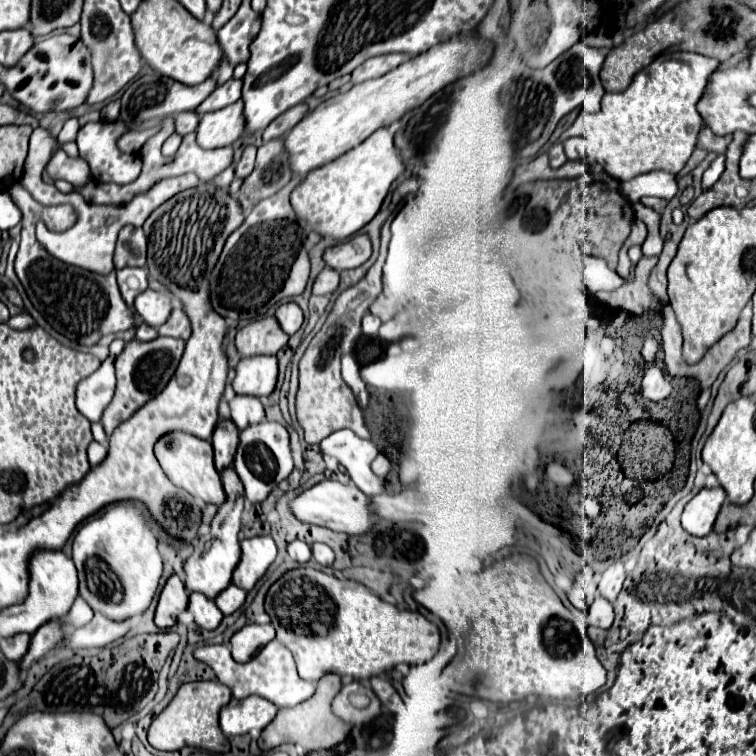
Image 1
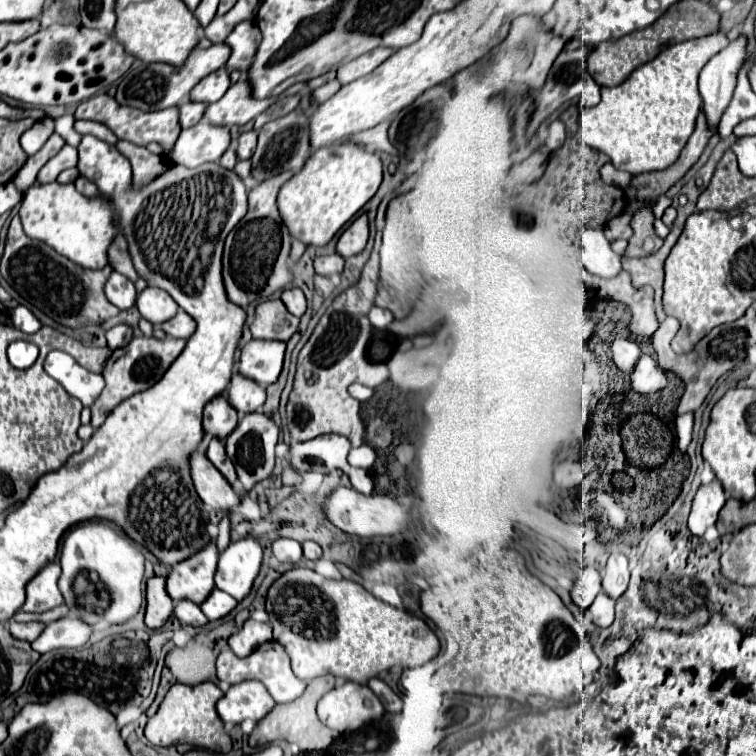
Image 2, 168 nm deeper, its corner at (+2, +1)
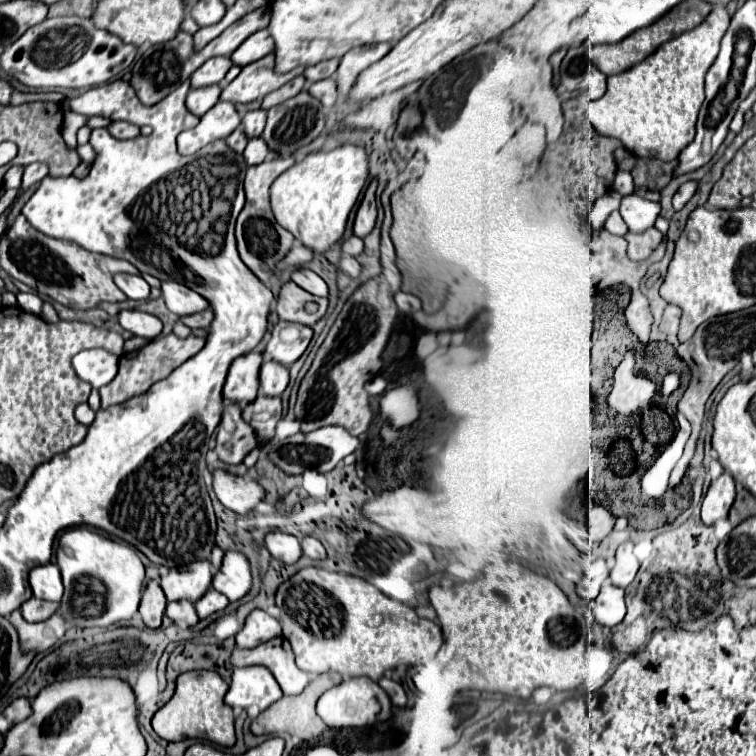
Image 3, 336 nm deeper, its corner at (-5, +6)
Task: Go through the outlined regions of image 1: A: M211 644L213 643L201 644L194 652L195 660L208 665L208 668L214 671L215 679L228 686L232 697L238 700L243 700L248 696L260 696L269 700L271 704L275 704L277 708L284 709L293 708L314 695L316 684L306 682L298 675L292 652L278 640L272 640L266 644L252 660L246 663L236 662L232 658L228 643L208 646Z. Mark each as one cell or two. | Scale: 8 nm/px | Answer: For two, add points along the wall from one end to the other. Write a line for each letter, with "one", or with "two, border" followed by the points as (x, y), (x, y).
A: one

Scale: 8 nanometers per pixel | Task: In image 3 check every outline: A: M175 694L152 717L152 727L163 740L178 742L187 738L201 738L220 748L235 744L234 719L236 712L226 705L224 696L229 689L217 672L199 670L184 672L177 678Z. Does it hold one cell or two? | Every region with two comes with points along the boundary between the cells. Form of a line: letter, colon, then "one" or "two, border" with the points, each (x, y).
A: one

